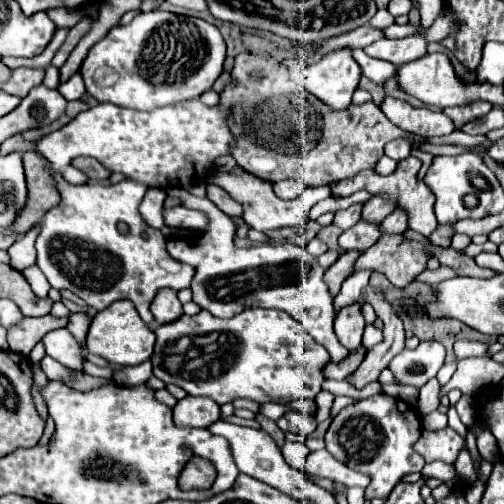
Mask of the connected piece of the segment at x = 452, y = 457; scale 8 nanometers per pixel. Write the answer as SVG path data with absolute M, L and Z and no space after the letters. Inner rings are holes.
M453 428L445 430L423 430L419 440L413 444L413 450L419 452L425 462L445 462L445 464L455 464L459 452L467 448L465 438L459 436Z

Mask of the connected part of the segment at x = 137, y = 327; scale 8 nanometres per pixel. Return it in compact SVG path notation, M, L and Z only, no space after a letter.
M127 300L113 302L107 310L101 310L89 328L87 336L87 350L105 358L109 364L119 364L119 366L135 366L151 358L155 346L155 332L135 314L135 306Z

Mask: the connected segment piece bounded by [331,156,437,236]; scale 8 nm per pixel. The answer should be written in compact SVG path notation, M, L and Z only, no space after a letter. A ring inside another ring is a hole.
M409 156L405 160L399 160L397 170L389 176L379 176L373 170L361 170L359 174L355 174L351 178L345 178L341 182L331 184L331 192L339 194L339 196L351 196L359 190L367 190L369 194L383 194L385 198L393 198L397 202L397 206L403 208L409 214L409 228L419 232L421 236L429 236L437 226L437 218L435 218L435 212L433 212L435 194L431 194L427 184L417 178L419 168L421 168L421 160L415 160L415 156Z

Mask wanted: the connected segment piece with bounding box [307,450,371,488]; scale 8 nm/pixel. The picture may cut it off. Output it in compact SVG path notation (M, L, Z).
M317 450L317 452L309 454L307 472L315 474L315 476L321 476L321 478L329 478L331 482L343 482L345 486L367 488L369 482L371 482L369 474L351 470L349 466L345 466L343 462L333 458L327 450Z

